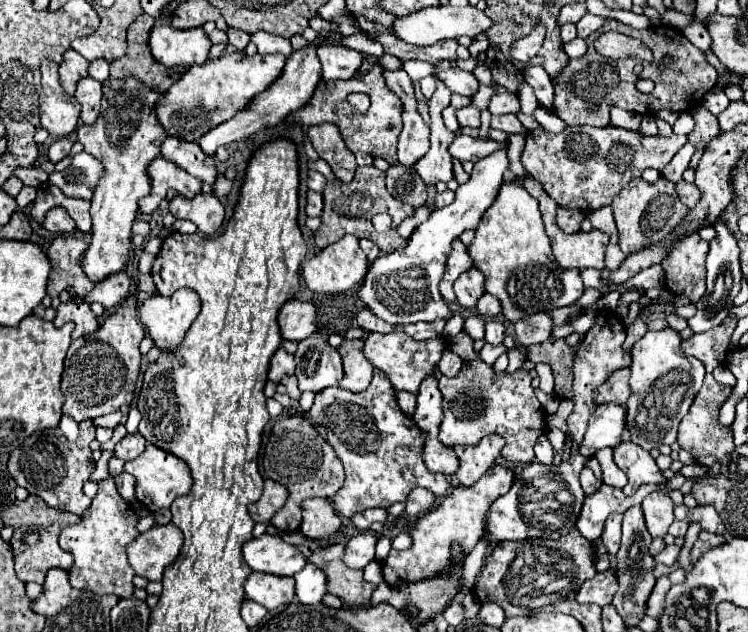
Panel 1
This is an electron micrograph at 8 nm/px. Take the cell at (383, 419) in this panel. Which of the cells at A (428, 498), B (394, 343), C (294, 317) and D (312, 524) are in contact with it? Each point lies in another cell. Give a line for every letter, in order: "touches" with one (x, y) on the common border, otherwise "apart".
A: touches (424, 488)
B: touches (387, 377)
C: apart
D: touches (334, 508)

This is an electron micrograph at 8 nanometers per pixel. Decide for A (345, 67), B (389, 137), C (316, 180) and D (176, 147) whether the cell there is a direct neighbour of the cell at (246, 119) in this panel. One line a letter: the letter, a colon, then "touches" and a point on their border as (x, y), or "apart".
A: touches (319, 61)
B: touches (308, 101)
C: apart
D: touches (204, 151)

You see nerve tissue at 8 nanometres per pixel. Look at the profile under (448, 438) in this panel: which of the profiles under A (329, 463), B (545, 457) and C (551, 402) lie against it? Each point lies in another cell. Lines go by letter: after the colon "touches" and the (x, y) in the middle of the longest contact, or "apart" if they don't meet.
A: apart
B: touches (535, 442)
C: touches (539, 402)

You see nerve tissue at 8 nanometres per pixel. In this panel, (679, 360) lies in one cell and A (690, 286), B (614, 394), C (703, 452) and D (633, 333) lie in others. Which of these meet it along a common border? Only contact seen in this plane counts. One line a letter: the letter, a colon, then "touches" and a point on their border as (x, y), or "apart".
A: apart
B: touches (629, 385)
C: touches (689, 408)
D: touches (636, 341)

